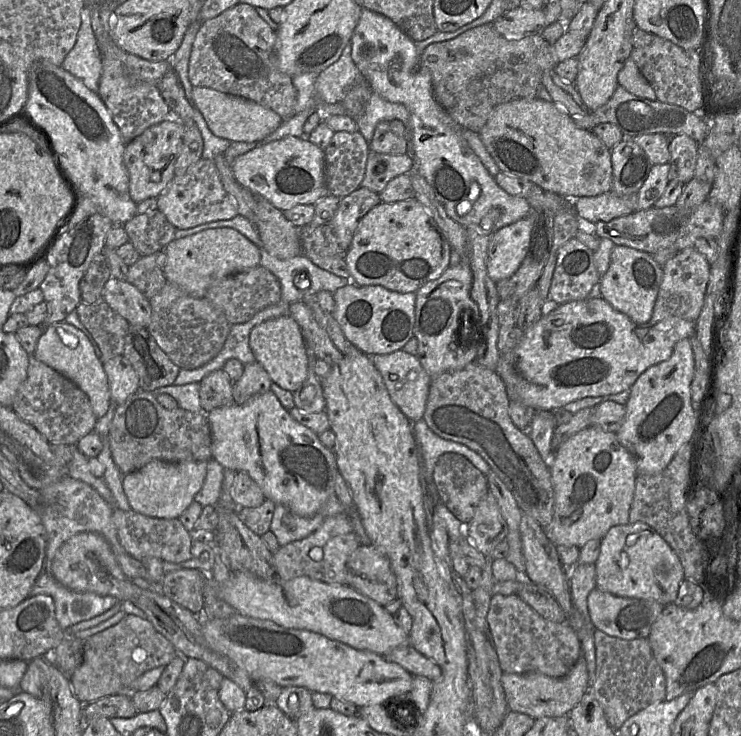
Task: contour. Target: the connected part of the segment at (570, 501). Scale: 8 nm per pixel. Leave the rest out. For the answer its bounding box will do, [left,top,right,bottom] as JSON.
[544,425,637,548]

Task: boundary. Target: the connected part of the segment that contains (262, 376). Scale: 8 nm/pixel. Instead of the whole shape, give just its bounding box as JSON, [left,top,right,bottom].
[232,361,271,404]

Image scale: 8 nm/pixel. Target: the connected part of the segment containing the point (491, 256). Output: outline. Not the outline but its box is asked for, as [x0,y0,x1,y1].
[486,216,532,283]

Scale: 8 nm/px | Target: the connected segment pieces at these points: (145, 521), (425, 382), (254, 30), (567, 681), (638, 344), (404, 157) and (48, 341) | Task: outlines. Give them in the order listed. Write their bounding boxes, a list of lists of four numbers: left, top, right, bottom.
[[112,507,192,563],[370,350,431,421],[188,3,297,121],[501,648,590,720],[509,247,710,431],[361,151,413,194],[34,323,110,420]]

